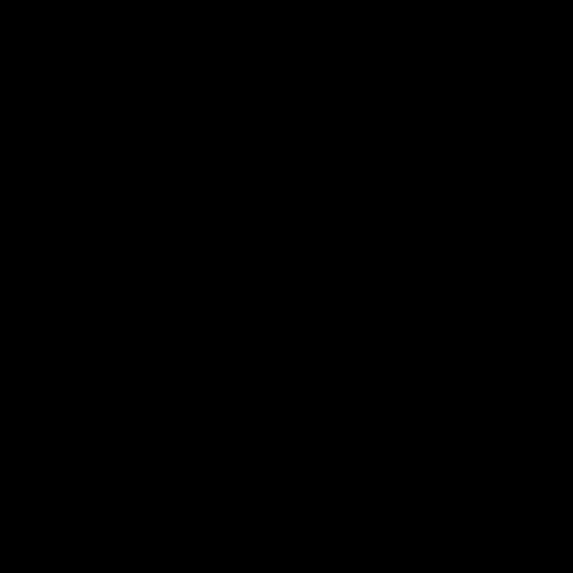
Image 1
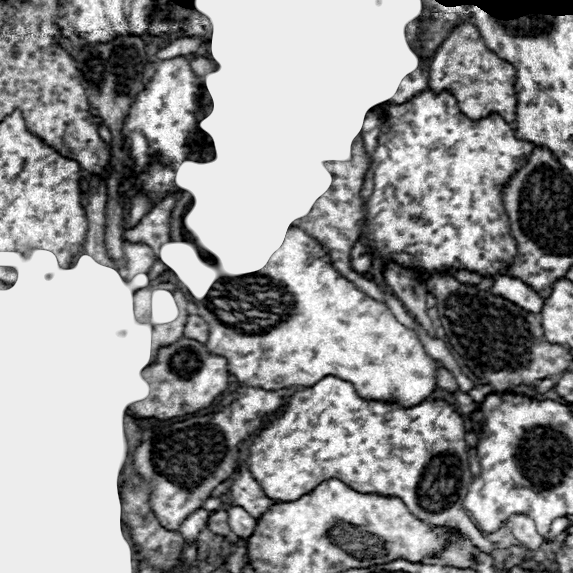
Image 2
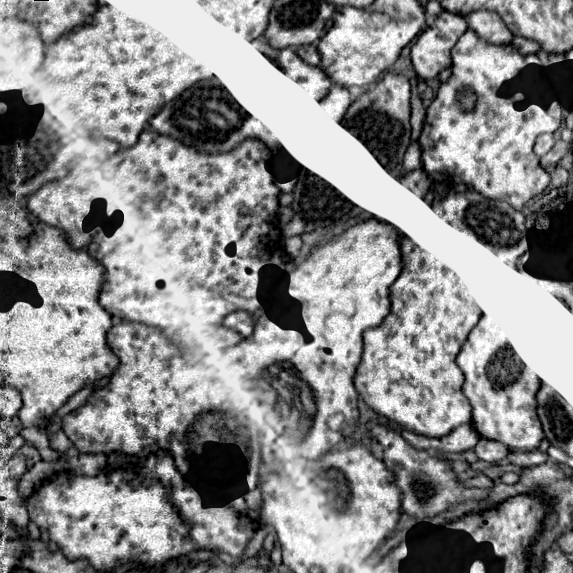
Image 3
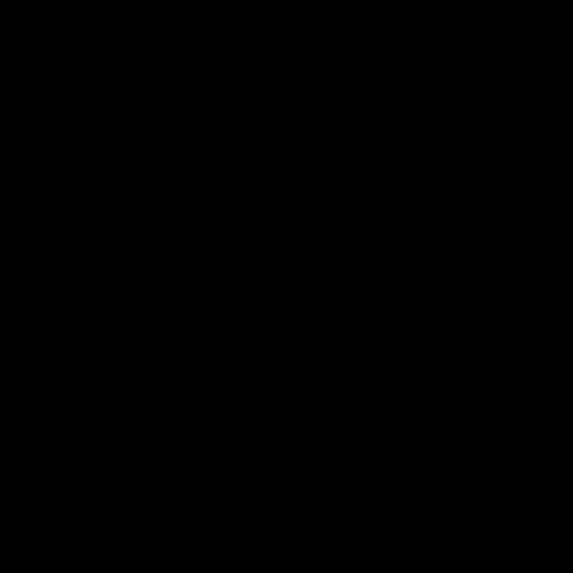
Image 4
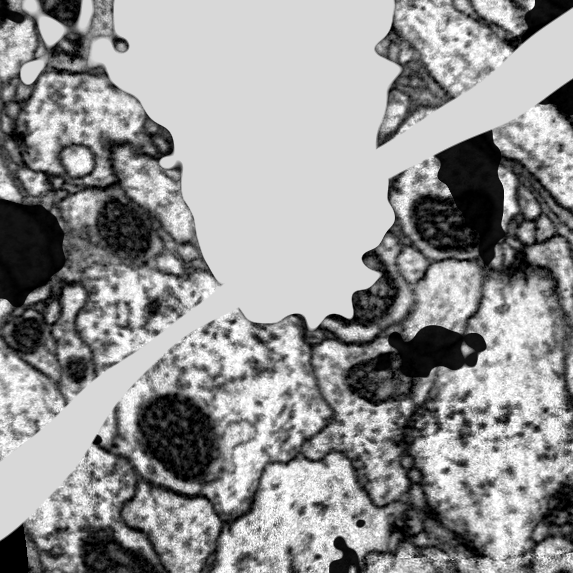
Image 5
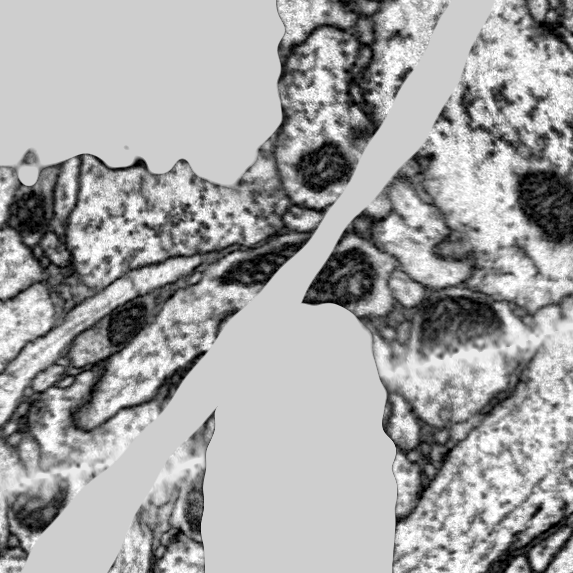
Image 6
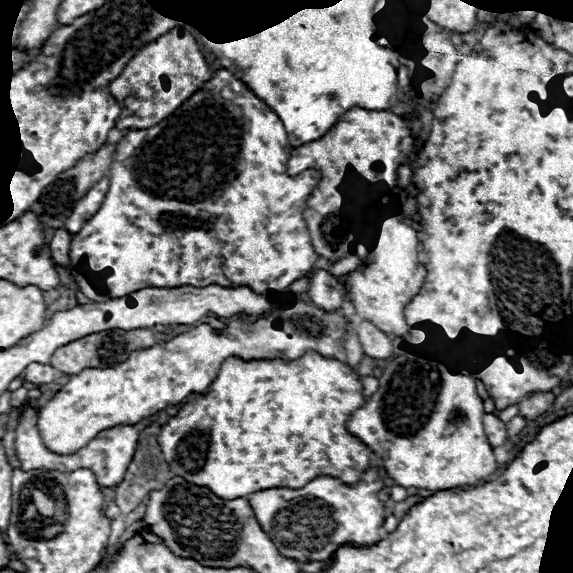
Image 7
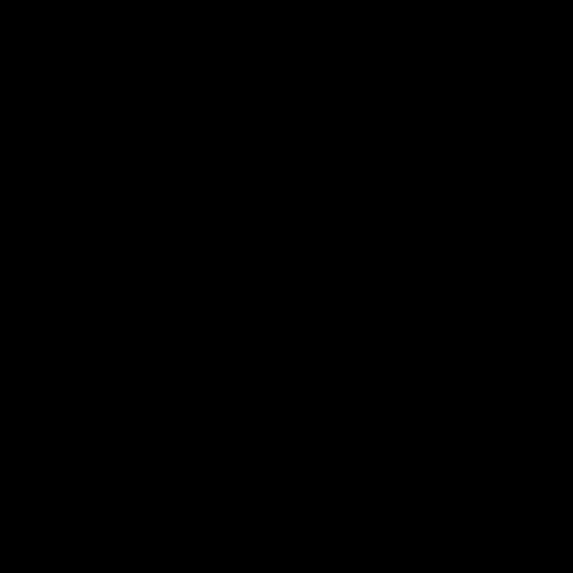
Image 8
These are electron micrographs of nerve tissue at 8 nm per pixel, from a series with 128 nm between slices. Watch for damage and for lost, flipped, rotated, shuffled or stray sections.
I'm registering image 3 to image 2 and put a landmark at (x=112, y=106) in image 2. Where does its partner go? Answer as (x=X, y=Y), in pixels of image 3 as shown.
(x=82, y=565)

